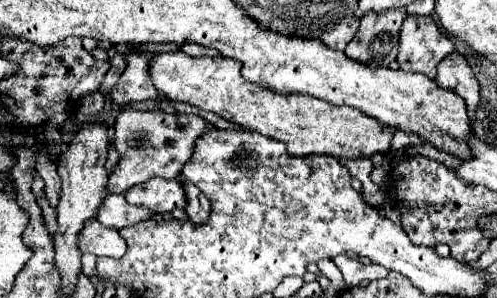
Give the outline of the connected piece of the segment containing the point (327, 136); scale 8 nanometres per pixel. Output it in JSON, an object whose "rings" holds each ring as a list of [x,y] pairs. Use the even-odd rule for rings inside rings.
{"rings":[[[130,49],[130,53],[148,53],[150,55],[150,75],[160,93],[168,99],[186,101],[196,105],[202,111],[212,111],[226,121],[254,129],[266,137],[278,139],[288,147],[288,153],[294,157],[310,153],[326,153],[334,157],[360,157],[374,155],[376,151],[386,153],[392,141],[392,127],[382,127],[376,119],[364,115],[358,109],[348,105],[336,107],[308,95],[282,95],[272,93],[256,83],[246,81],[240,75],[240,63],[226,57],[188,57],[182,51],[154,53]]]}

